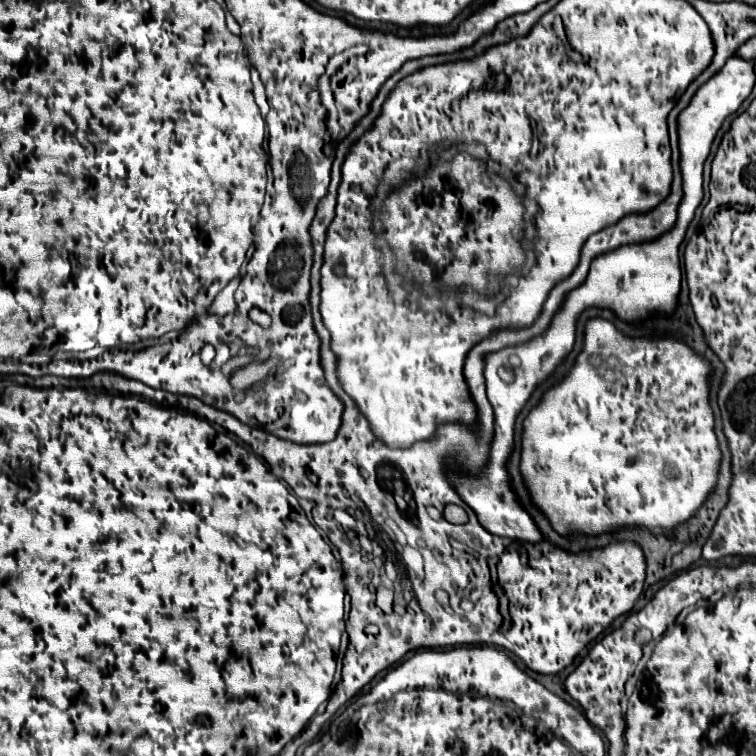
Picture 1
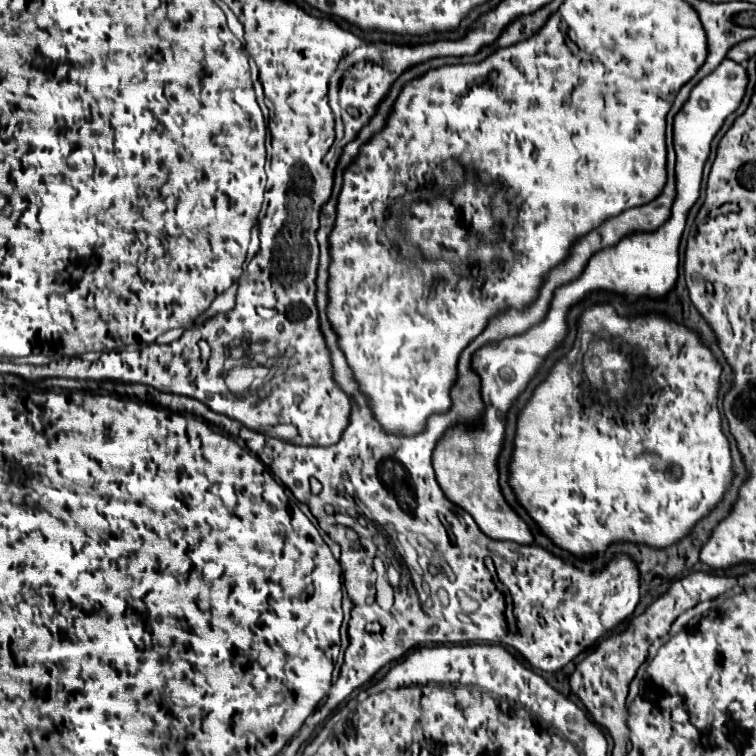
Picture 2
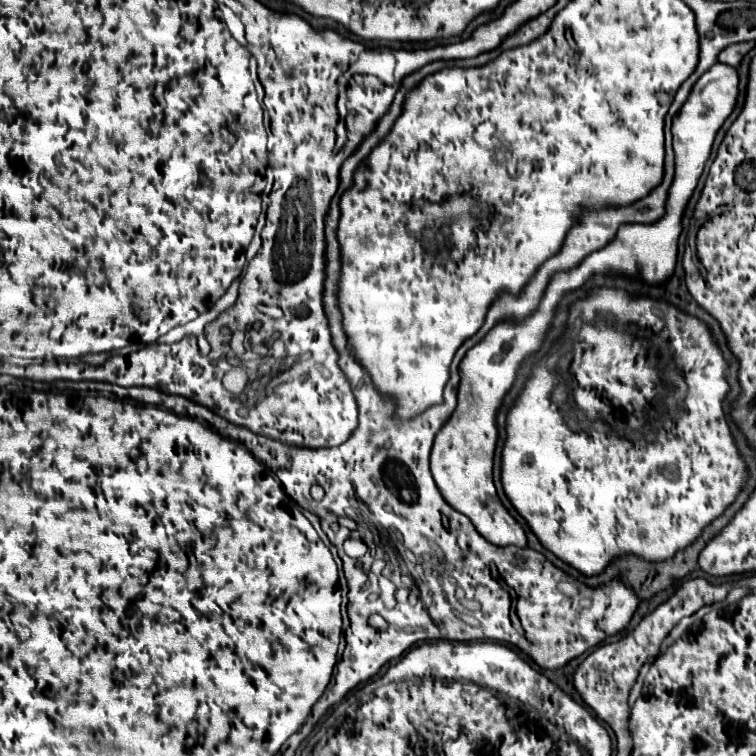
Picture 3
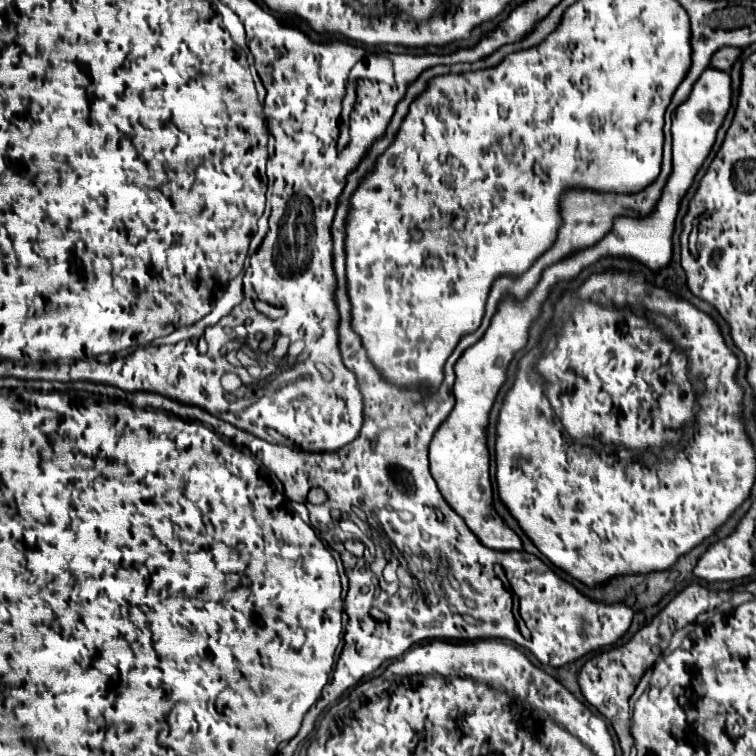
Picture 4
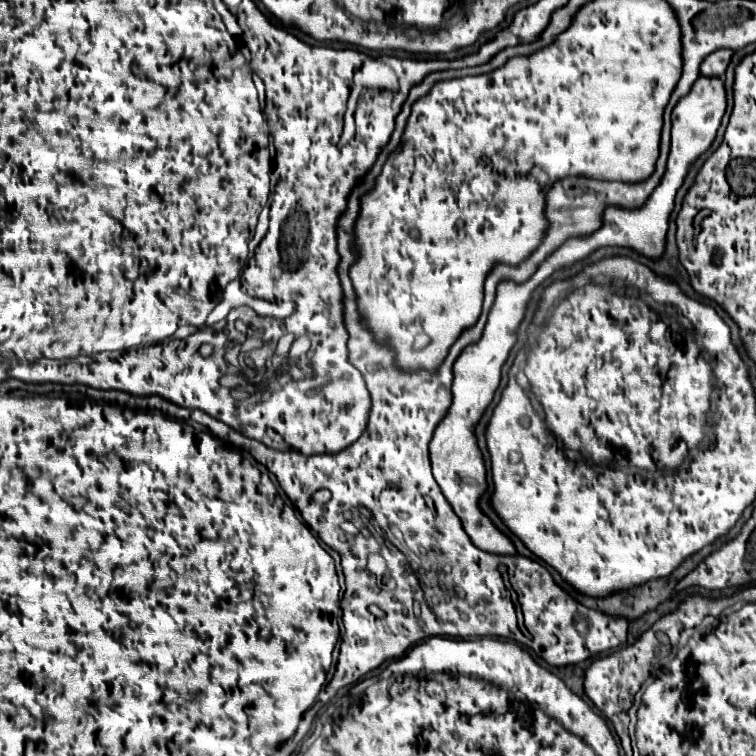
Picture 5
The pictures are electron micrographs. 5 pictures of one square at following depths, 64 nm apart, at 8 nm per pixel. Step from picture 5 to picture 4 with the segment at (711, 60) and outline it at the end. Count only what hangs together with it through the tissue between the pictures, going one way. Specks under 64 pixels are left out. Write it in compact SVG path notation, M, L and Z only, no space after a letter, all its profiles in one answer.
M734 46L720 48L720 50L712 56L712 64L710 64L710 66L716 66L718 70L730 70L730 68L734 66L734 62L738 60L740 54L742 54L742 48L734 48Z

